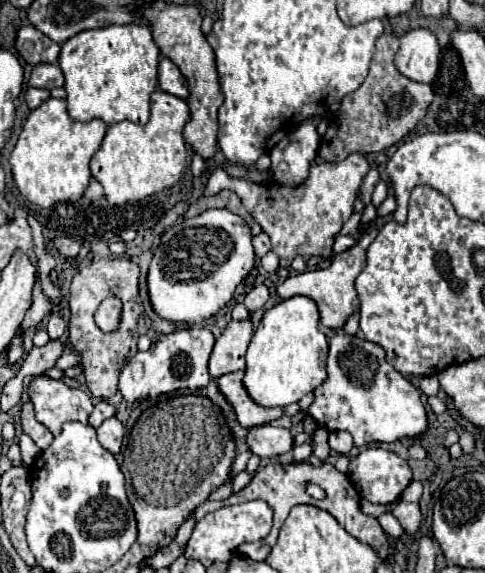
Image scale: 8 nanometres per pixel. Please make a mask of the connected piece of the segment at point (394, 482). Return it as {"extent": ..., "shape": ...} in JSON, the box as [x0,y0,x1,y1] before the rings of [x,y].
{"extent":[347,447,411,503],"shape":[[[369,447],[363,449],[351,463],[349,463],[349,471],[347,471],[351,483],[357,487],[359,495],[371,503],[393,503],[401,497],[403,489],[411,483],[411,469],[407,465],[405,459],[401,459],[399,455],[385,451],[381,447]]]}

